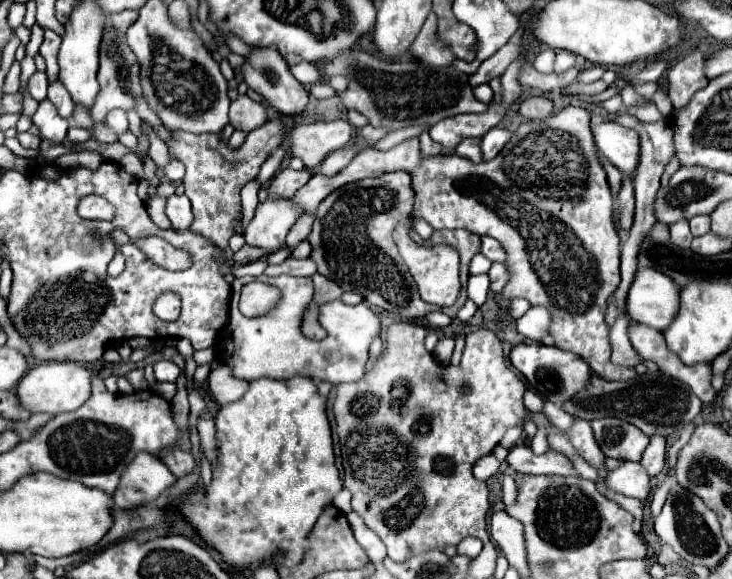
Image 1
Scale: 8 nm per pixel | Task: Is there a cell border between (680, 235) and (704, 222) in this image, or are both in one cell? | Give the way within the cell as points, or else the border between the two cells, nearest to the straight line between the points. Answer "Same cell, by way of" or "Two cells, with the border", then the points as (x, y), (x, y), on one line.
Two cells, with the border (690, 220), (690, 230), (694, 238)

